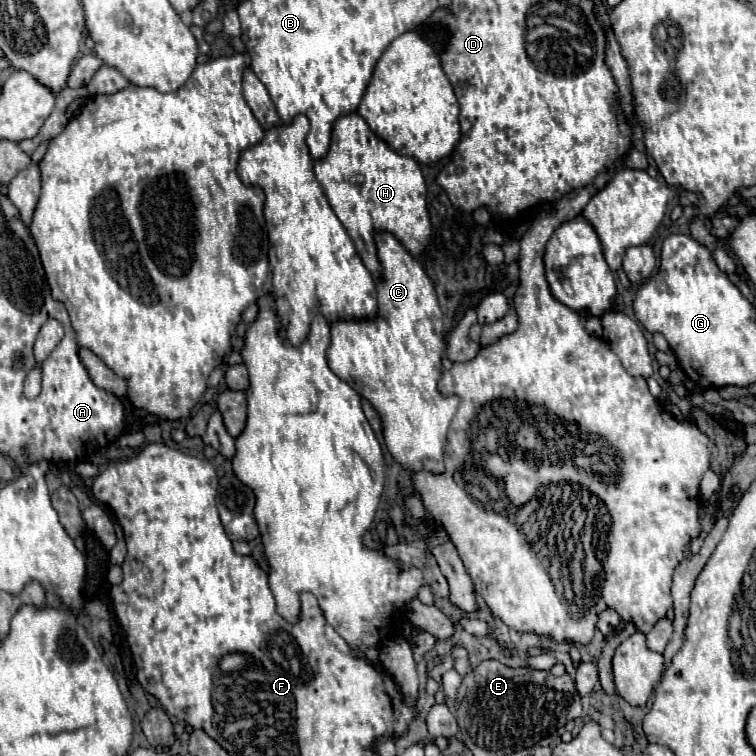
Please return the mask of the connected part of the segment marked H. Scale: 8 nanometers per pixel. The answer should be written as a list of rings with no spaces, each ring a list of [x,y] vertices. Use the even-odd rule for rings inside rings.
[[[358,112],[344,114],[336,120],[326,156],[314,160],[314,174],[374,280],[380,276],[374,232],[394,234],[414,256],[428,244],[432,224],[426,210],[426,184],[418,162],[394,152],[370,130]]]

